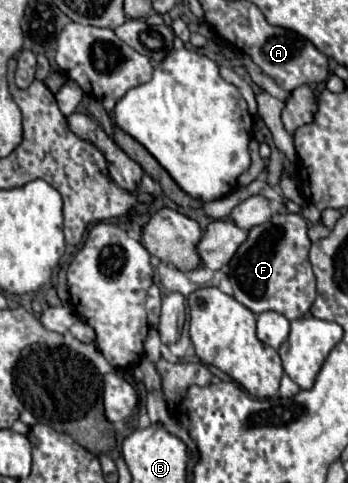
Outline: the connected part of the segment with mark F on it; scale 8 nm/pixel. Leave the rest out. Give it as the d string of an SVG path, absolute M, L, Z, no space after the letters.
M273 214L269 222L253 226L229 262L233 296L253 314L273 310L289 320L303 318L315 302L315 276L307 256L309 248L307 220L301 214Z

